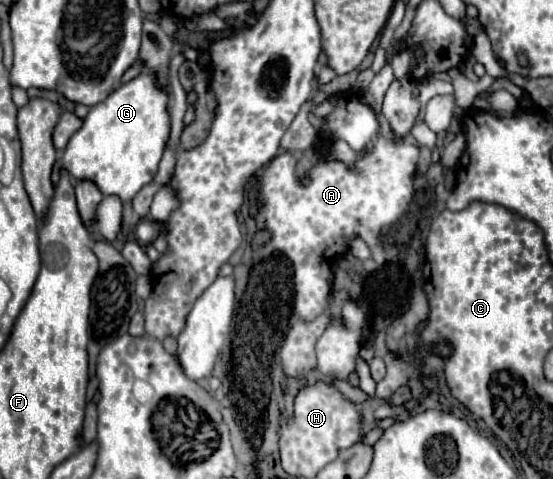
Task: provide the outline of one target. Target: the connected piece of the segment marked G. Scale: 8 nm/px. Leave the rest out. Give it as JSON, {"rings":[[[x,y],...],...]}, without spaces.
{"rings":[[[149,71],[123,83],[109,99],[91,107],[83,127],[69,139],[63,157],[55,163],[53,183],[59,179],[59,169],[67,169],[75,179],[91,179],[103,195],[119,195],[121,201],[131,201],[157,175],[171,133],[169,101],[169,89],[159,87],[157,77]]]}

